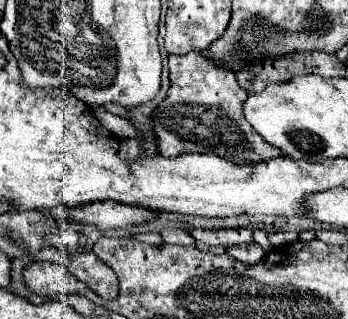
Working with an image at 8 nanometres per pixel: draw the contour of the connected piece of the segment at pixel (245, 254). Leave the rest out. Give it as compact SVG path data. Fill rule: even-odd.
M259 243L231 245L231 247L227 247L227 253L229 253L233 259L243 261L243 263L249 263L249 265L253 265L253 263L261 261L261 257L265 255L265 251L263 251L263 247L261 247Z

